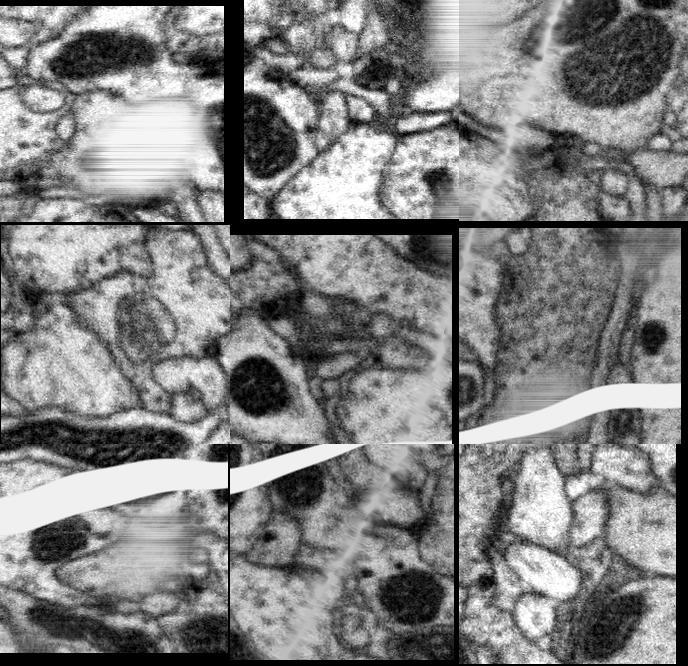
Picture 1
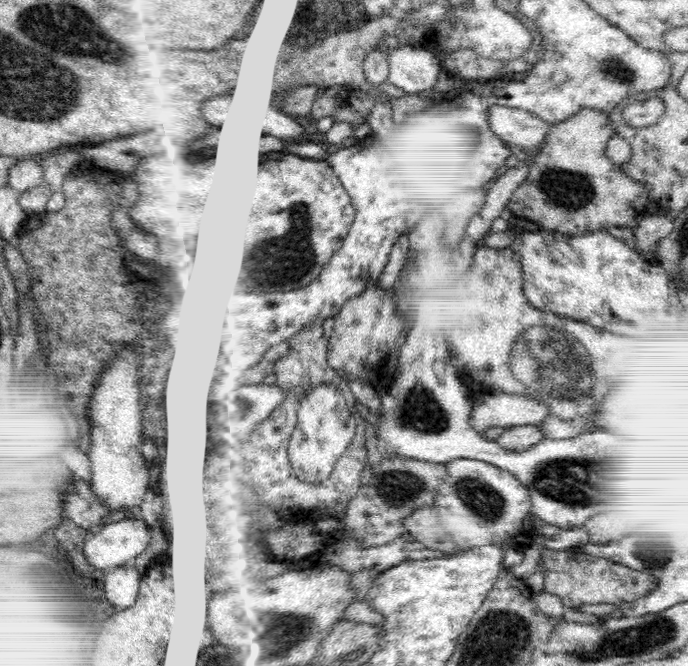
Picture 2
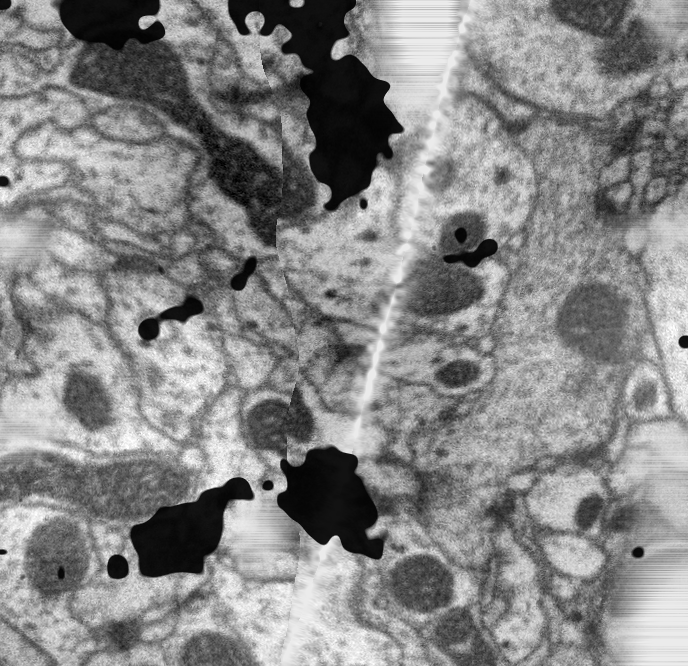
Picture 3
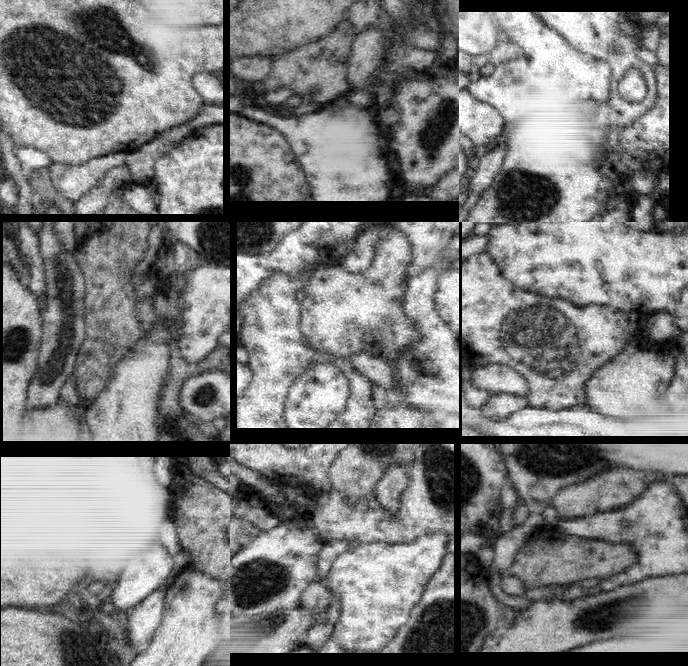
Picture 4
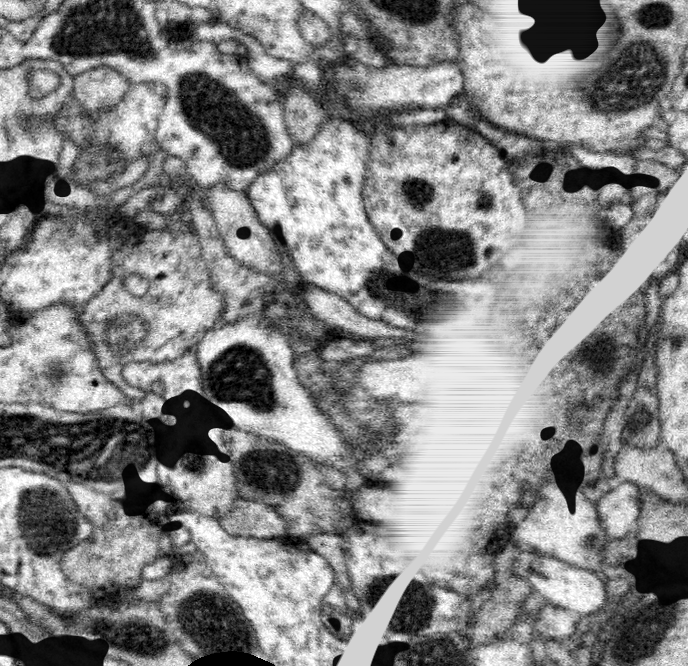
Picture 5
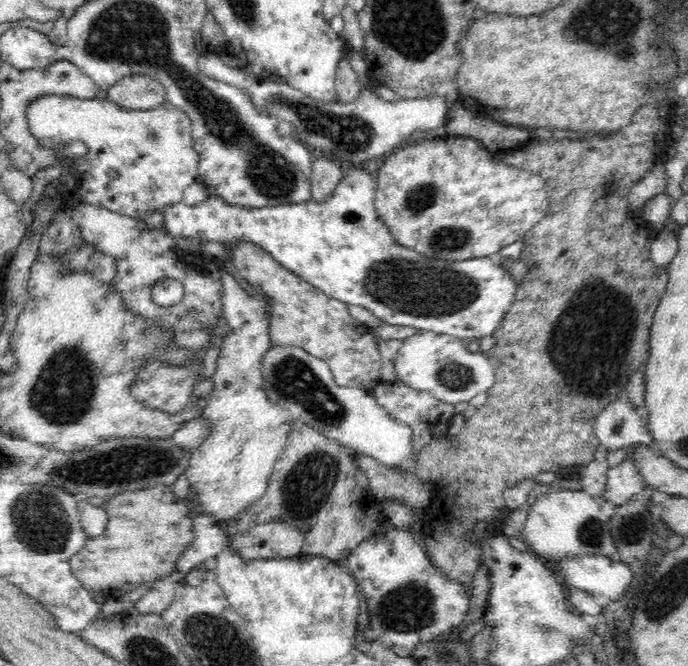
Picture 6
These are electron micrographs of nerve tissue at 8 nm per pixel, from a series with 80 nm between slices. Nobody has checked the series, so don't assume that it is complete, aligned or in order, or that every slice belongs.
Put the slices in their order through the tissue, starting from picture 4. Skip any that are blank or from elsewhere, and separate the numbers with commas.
4, 2, 1, 5, 3, 6

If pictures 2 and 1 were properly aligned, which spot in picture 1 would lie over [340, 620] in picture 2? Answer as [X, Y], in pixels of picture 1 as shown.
[360, 599]

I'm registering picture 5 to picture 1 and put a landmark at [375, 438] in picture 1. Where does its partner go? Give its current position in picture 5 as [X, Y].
[370, 421]

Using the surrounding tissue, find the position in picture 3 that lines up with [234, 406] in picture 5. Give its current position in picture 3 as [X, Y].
[272, 451]

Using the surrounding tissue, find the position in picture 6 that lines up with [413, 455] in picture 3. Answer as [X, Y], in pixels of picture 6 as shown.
[420, 463]

